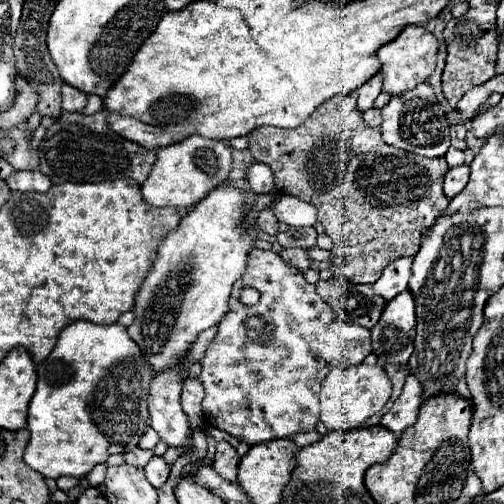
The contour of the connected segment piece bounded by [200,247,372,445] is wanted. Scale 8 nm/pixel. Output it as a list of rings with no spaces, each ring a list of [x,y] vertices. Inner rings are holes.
[[[252,249],[248,253],[248,265],[246,265],[246,273],[234,283],[234,291],[232,291],[232,297],[230,297],[230,311],[224,315],[224,319],[220,321],[218,325],[218,335],[214,337],[214,341],[208,345],[206,349],[206,355],[202,359],[202,373],[200,373],[200,381],[206,389],[206,397],[202,401],[202,411],[204,411],[204,417],[206,421],[212,425],[212,427],[218,427],[222,431],[228,431],[230,435],[234,435],[236,439],[240,441],[246,441],[250,445],[256,445],[256,443],[264,443],[264,441],[270,441],[270,439],[288,439],[296,433],[304,433],[304,431],[312,431],[318,423],[318,413],[320,413],[320,383],[322,379],[330,373],[330,369],[334,367],[350,367],[350,365],[358,365],[362,363],[362,359],[372,351],[370,347],[370,331],[362,325],[356,325],[356,323],[350,323],[350,321],[344,321],[334,309],[330,309],[328,303],[324,303],[316,291],[314,291],[314,285],[306,283],[306,279],[302,277],[302,273],[294,273],[292,269],[288,269],[288,265],[280,259],[280,255],[276,255],[274,251],[264,251],[264,249]],[[244,287],[256,287],[260,291],[260,301],[252,307],[244,305],[240,301],[240,295],[242,295],[242,289]]]

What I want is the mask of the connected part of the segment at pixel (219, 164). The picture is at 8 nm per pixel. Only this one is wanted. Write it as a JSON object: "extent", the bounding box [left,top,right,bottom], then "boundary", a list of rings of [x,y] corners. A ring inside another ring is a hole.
{"extent":[142,135,232,207],"boundary":[[[200,135],[186,137],[180,143],[160,147],[152,173],[142,183],[142,195],[150,205],[156,207],[188,207],[204,199],[212,189],[222,185],[232,169],[232,153],[224,141],[204,139]]]}

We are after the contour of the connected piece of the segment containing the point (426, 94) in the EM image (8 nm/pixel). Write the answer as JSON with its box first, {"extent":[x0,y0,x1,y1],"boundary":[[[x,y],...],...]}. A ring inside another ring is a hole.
{"extent":[380,83,450,157],"boundary":[[[420,83],[416,89],[408,93],[400,93],[390,97],[388,105],[382,109],[382,125],[380,125],[384,141],[404,151],[412,151],[428,157],[444,157],[450,147],[450,131],[448,119],[442,103],[436,99],[430,83]]]}

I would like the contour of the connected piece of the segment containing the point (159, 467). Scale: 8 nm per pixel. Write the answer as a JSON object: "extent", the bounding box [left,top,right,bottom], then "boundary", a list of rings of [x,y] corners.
{"extent":[144,457,170,489],"boundary":[[[152,457],[148,461],[148,465],[144,467],[148,481],[158,489],[162,483],[166,483],[168,475],[170,475],[170,465],[166,463],[164,457]]]}

